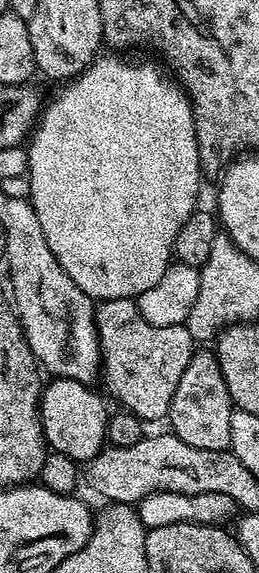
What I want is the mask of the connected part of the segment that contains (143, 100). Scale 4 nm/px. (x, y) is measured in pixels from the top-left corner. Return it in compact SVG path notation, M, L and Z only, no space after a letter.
M127 56L103 57L96 57L82 74L76 74L66 84L60 85L63 87L56 92L55 102L49 103L48 106L46 103L42 107L39 120L35 123L33 137L26 147L27 174L29 179L31 178L29 201L37 212L37 220L41 220L41 232L45 232L45 240L49 240L49 248L53 248L61 268L69 272L73 284L77 284L81 292L85 292L92 300L109 298L135 300L146 289L157 284L172 265L177 232L181 232L181 224L185 224L185 220L189 220L189 216L197 209L195 201L199 198L199 181L205 177L205 171L199 162L195 117L187 91L162 65L159 67L151 62L130 62Z

